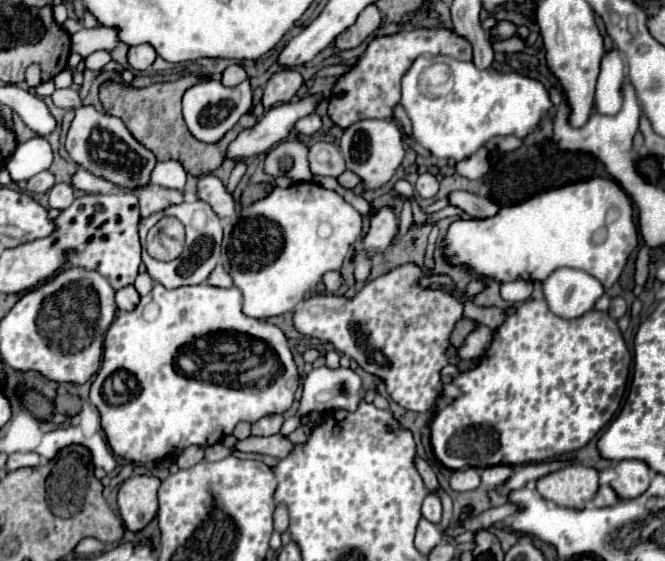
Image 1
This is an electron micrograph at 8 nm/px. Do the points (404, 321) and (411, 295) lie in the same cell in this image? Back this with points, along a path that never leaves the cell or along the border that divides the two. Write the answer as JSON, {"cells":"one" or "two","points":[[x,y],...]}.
{"cells":"one","points":[[414,311]]}

